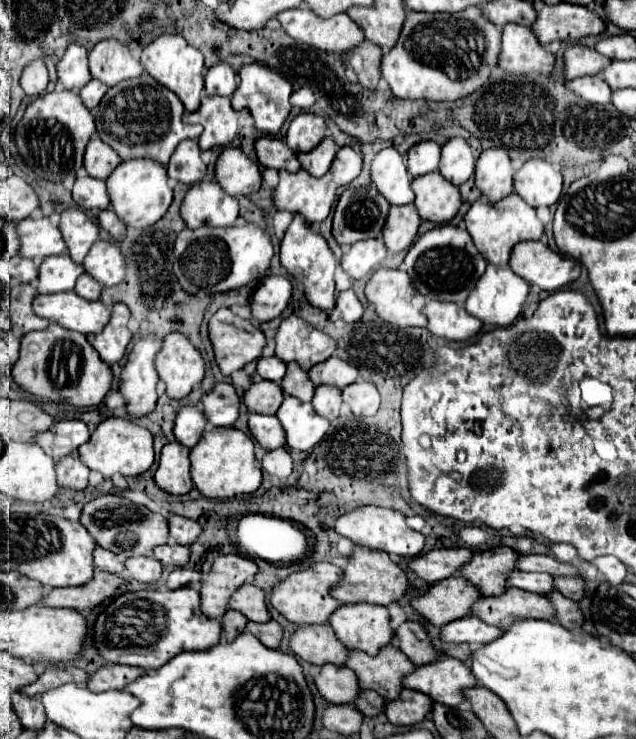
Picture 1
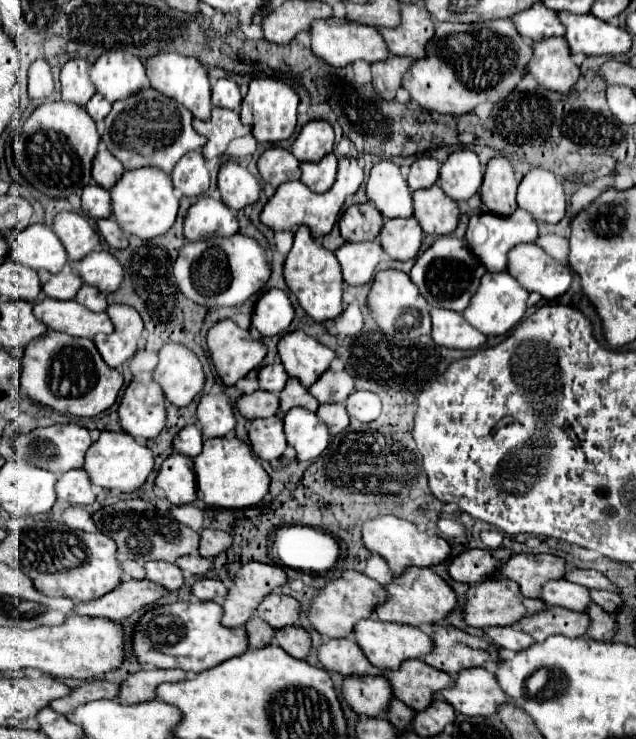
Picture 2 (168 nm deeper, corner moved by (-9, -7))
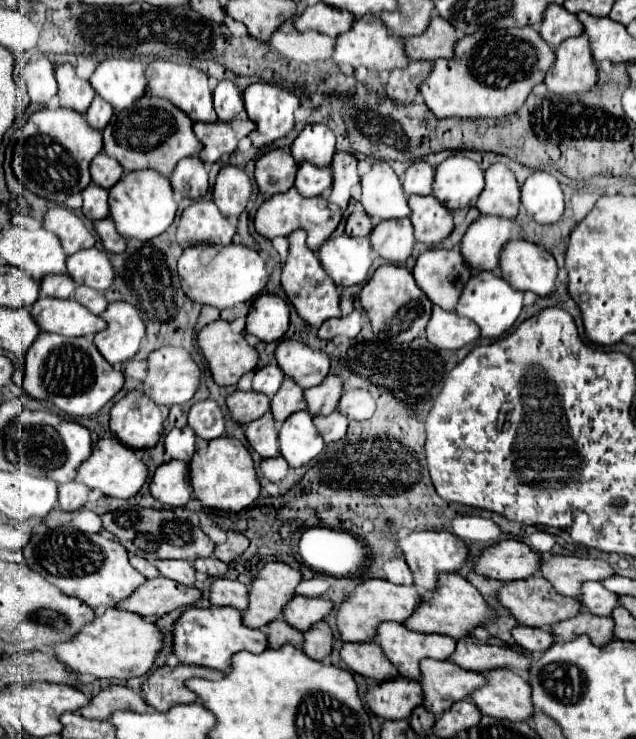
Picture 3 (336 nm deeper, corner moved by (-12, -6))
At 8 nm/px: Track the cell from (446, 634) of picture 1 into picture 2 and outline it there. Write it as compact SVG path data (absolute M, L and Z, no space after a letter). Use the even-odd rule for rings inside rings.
M513 626L487 628L487 636L495 646L505 648L505 650L513 650L513 652L521 652L535 642L527 632L521 632L521 628L515 630Z

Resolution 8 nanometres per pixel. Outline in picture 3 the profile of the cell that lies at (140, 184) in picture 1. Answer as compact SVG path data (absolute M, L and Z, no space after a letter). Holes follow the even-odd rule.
M152 169L126 173L110 189L108 201L110 201L110 217L114 219L120 235L124 235L128 239L134 237L140 241L148 241L148 239L154 239L160 233L164 233L172 225L172 221L176 217L176 209L178 209L170 181Z

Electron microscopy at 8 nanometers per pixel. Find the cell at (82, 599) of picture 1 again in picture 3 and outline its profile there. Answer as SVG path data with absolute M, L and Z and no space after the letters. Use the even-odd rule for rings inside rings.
M166 577L148 579L140 585L130 597L120 601L116 609L124 609L148 619L158 619L168 611L178 607L188 607L200 599L200 591L196 587L186 587Z

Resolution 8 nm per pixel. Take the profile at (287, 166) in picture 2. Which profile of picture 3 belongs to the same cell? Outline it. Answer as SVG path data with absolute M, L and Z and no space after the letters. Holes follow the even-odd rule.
M270 149L256 161L256 185L262 193L284 193L294 185L298 165L286 149Z

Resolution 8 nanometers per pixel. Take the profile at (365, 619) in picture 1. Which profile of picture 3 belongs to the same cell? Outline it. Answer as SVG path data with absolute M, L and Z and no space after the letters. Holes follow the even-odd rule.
M384 621L376 629L376 643L406 679L418 679L418 663L424 657L448 659L456 649L456 639L438 633L416 633L402 623Z

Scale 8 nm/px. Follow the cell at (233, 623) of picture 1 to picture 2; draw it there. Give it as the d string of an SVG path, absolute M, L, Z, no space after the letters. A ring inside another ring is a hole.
M253 616L245 628L249 634L249 646L253 646L253 648L265 648L267 644L271 644L275 640L275 630L257 616Z

